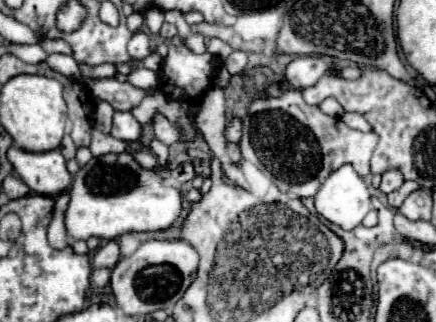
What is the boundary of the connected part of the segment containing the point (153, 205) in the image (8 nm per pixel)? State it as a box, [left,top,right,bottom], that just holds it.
[65,153,183,239]

